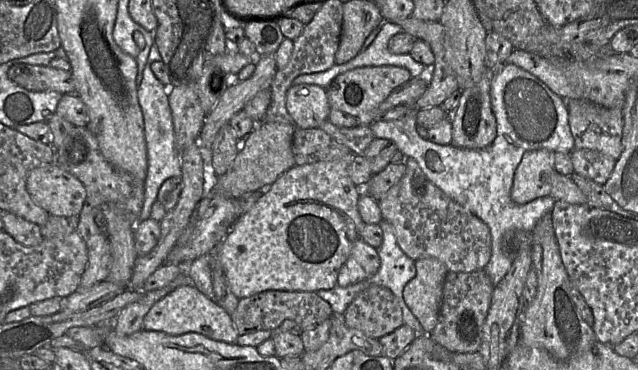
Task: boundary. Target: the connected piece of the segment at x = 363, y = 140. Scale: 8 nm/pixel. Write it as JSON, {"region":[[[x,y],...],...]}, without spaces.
{"region":[[[328,119],[320,126],[320,129],[341,144],[346,145],[356,155],[362,155],[371,142],[376,138],[370,125],[358,125],[353,128],[338,127]]]}

